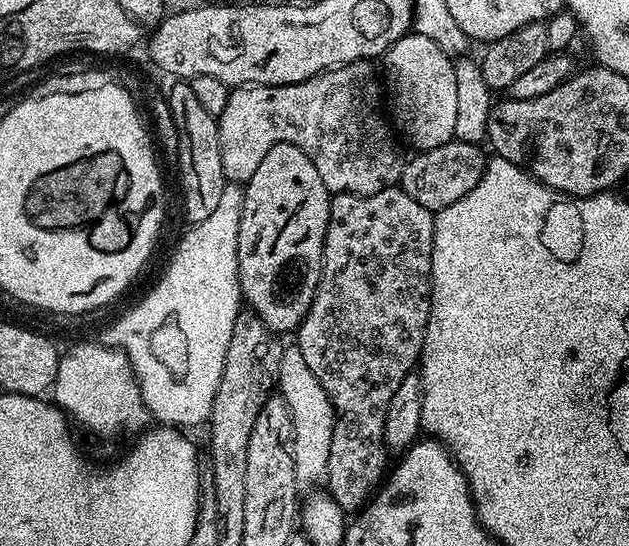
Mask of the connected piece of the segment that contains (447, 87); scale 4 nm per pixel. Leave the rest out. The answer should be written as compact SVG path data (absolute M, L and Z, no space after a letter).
M408 33L400 37L384 56L386 75L384 71L384 91L388 96L388 111L392 116L392 123L399 132L406 134L408 142L418 151L427 151L451 142L455 138L456 129L456 73L455 60L432 41L432 37L424 37L417 33Z

